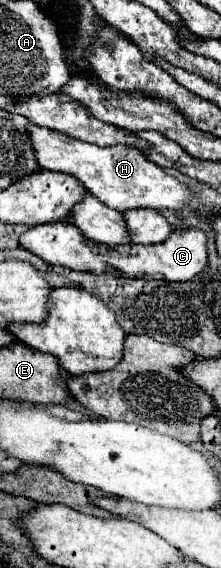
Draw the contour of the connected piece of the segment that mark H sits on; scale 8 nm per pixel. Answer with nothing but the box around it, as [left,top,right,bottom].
[27,125,191,213]

